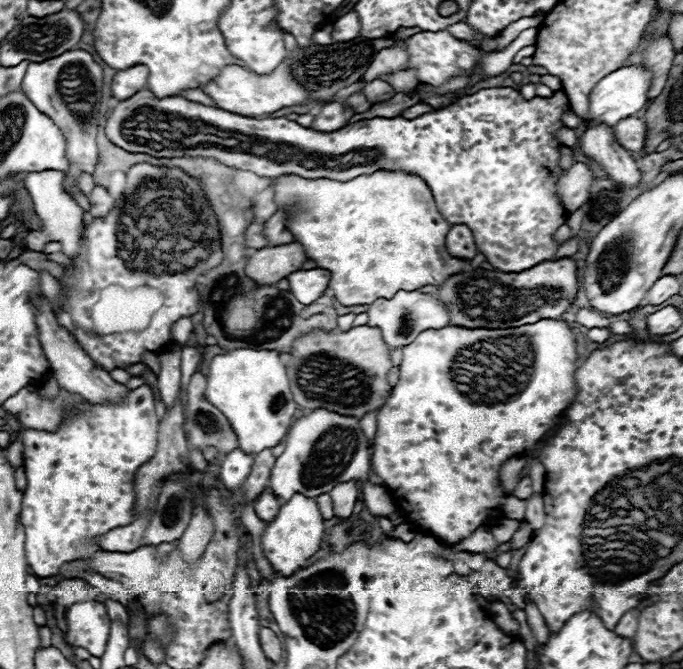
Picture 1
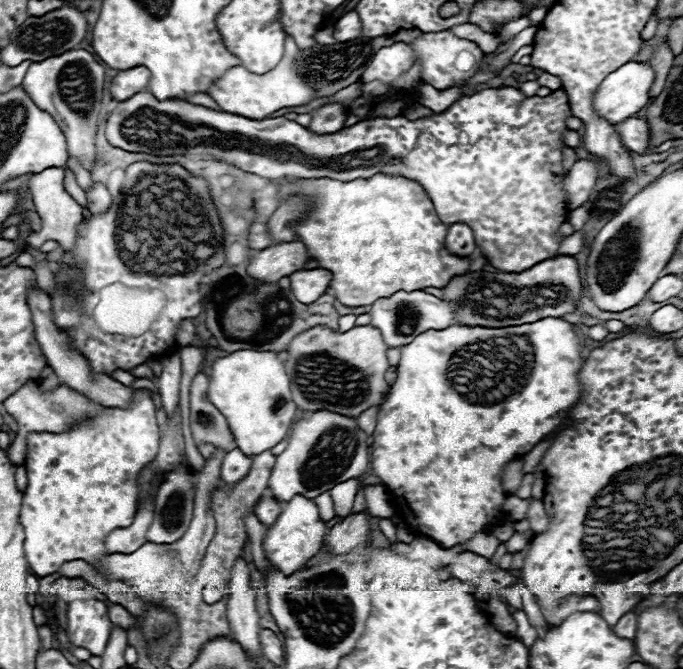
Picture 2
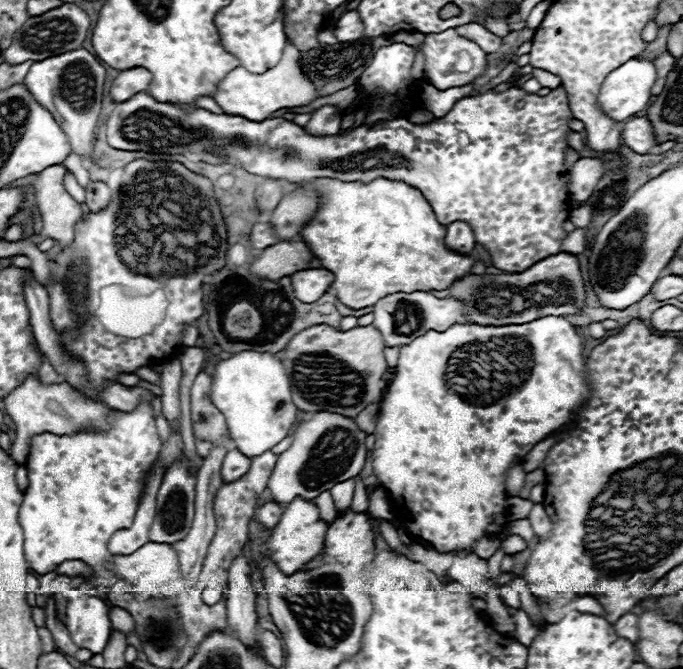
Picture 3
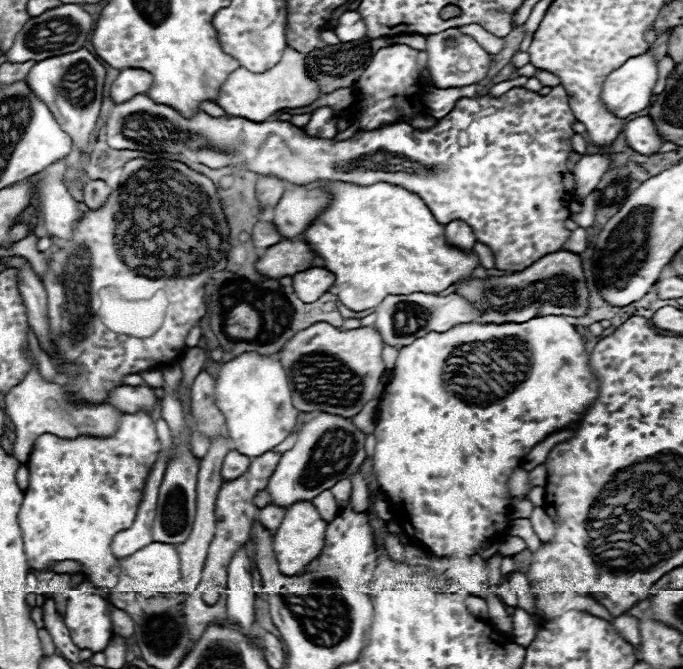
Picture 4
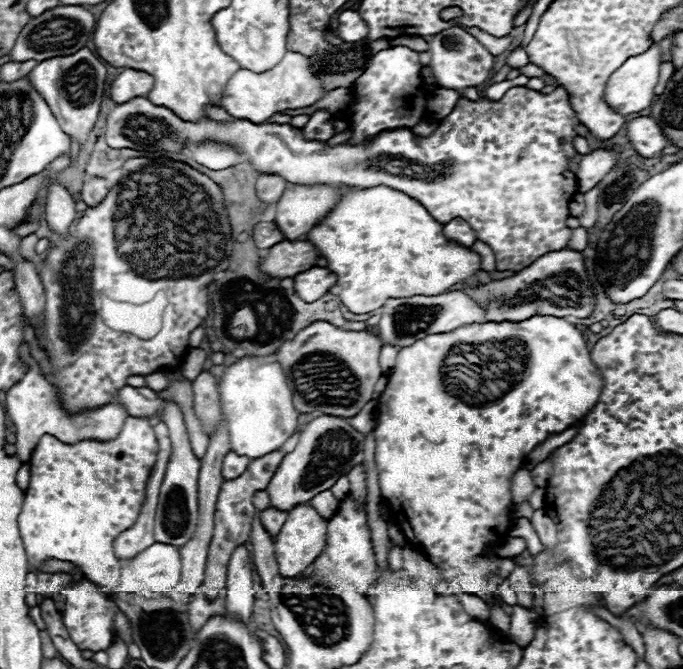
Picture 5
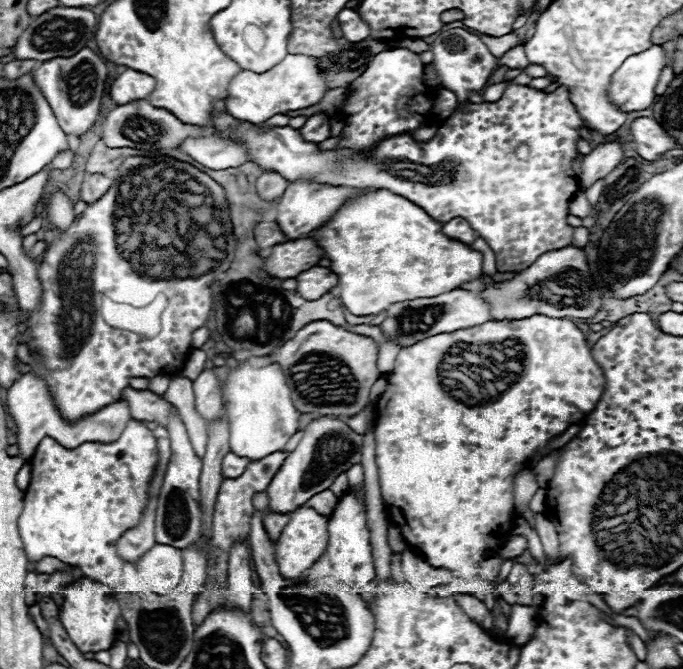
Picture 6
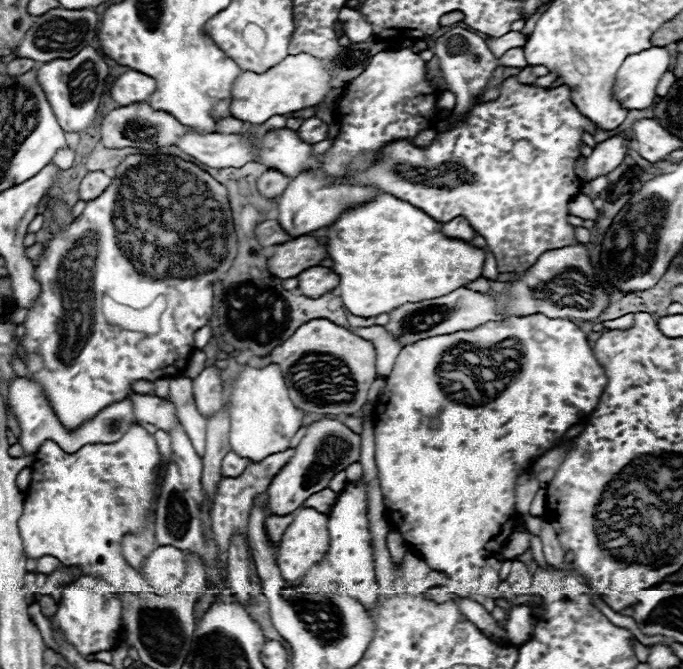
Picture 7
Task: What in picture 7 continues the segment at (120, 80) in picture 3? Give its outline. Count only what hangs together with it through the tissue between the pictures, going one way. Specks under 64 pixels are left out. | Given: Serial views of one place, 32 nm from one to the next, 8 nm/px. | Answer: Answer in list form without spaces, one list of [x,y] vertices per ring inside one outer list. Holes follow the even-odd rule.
[[[128,70],[118,76],[118,80],[112,84],[110,94],[120,106],[126,106],[132,102],[148,100],[148,96],[154,90],[156,90],[156,82],[152,80],[152,76],[146,76],[136,70]]]

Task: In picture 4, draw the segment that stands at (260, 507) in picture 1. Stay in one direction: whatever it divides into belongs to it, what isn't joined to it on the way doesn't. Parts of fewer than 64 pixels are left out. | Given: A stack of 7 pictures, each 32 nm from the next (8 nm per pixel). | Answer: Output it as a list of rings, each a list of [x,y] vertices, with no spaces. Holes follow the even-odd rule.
[[[268,504],[268,506],[264,506],[264,508],[258,510],[256,520],[258,520],[264,528],[268,528],[268,530],[274,534],[276,528],[280,526],[284,514],[286,514],[284,508],[280,508],[280,506],[276,506],[276,504]]]

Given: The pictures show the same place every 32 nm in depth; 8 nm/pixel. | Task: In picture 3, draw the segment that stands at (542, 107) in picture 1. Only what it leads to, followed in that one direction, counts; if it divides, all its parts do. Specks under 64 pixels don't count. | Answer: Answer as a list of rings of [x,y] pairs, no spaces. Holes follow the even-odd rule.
[[[562,86],[552,90],[548,96],[526,94],[520,88],[508,88],[504,92],[486,90],[476,96],[460,98],[448,114],[434,118],[430,124],[412,124],[406,118],[392,118],[380,120],[372,126],[360,124],[354,130],[336,136],[314,136],[308,134],[302,126],[284,118],[254,122],[242,116],[214,114],[204,108],[182,108],[178,104],[158,102],[150,94],[138,92],[136,96],[132,96],[132,100],[116,104],[106,122],[106,138],[112,148],[130,152],[212,152],[228,158],[230,162],[252,174],[288,182],[308,182],[316,178],[370,182],[376,176],[404,180],[416,186],[426,196],[436,218],[442,224],[452,224],[454,220],[466,222],[476,236],[476,244],[488,250],[494,268],[504,272],[522,272],[532,264],[560,252],[560,244],[568,236],[562,230],[562,224],[570,216],[566,190],[570,174],[564,168],[570,118],[572,112],[568,108],[568,98]]]

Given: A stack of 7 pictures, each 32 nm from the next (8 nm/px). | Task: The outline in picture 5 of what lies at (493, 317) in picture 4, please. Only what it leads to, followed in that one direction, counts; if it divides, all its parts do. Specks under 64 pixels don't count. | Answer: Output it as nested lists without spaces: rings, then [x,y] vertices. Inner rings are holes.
[[[568,248],[540,256],[534,264],[510,278],[490,280],[486,284],[478,284],[476,288],[462,288],[462,292],[472,296],[478,304],[484,304],[488,310],[488,322],[520,322],[532,316],[586,318],[594,310],[590,280],[586,276],[582,254]]]

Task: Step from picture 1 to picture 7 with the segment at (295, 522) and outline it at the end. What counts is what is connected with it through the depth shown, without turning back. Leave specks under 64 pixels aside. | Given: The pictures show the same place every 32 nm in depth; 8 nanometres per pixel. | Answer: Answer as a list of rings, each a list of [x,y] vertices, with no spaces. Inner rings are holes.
[[[302,506],[294,512],[294,520],[286,528],[286,532],[276,548],[276,564],[278,564],[284,580],[288,580],[288,582],[300,580],[306,574],[306,570],[310,570],[314,564],[318,564],[324,558],[324,554],[328,552],[328,540],[330,540],[326,524],[328,524],[328,516],[316,512],[314,508]]]

